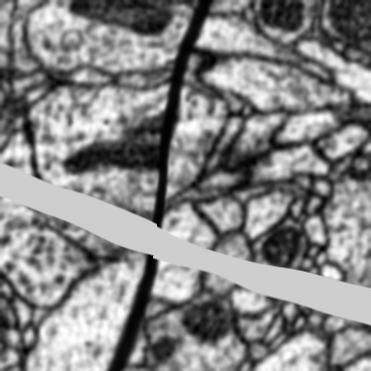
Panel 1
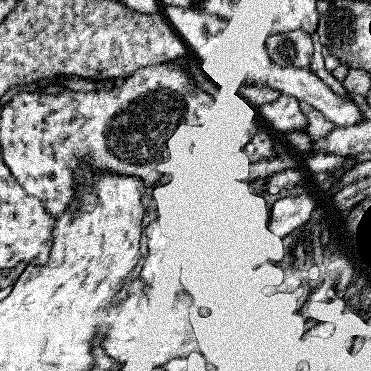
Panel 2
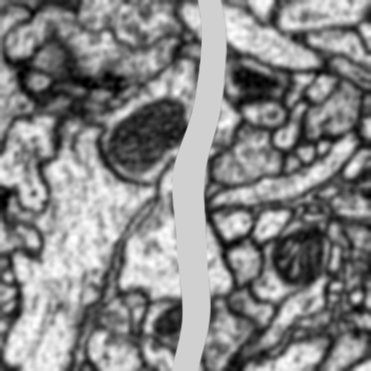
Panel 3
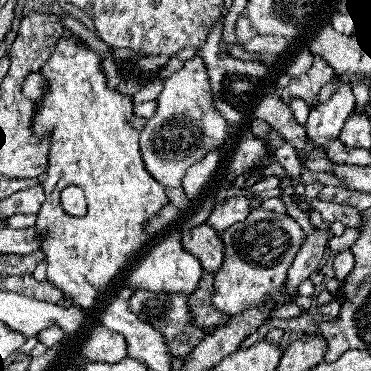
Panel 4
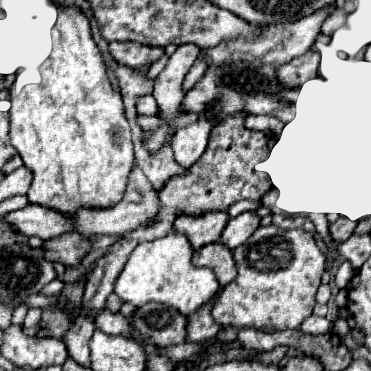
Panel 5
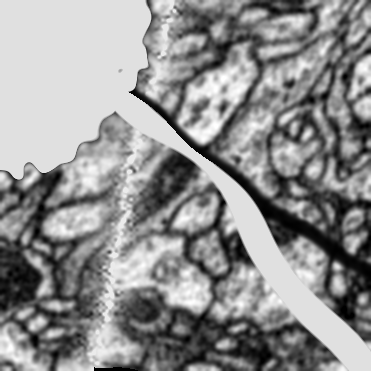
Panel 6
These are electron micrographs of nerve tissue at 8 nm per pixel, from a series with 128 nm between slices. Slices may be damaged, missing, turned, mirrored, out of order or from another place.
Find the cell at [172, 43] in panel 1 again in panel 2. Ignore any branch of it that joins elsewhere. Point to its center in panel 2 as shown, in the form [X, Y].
[55, 31]

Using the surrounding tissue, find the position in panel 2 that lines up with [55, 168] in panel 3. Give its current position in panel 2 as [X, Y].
[64, 156]

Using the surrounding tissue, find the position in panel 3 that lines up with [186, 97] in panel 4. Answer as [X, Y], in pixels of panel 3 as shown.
[168, 89]

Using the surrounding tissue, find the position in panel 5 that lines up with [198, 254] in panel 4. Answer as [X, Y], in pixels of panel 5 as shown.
[216, 267]

